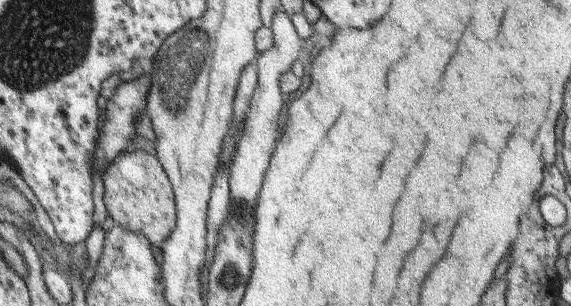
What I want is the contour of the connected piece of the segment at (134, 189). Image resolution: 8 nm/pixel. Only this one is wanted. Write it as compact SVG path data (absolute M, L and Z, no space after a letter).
M139 148L132 152L126 151L107 168L103 178L105 202L114 224L126 231L145 235L153 246L160 249L177 226L178 216L173 184L157 157Z

